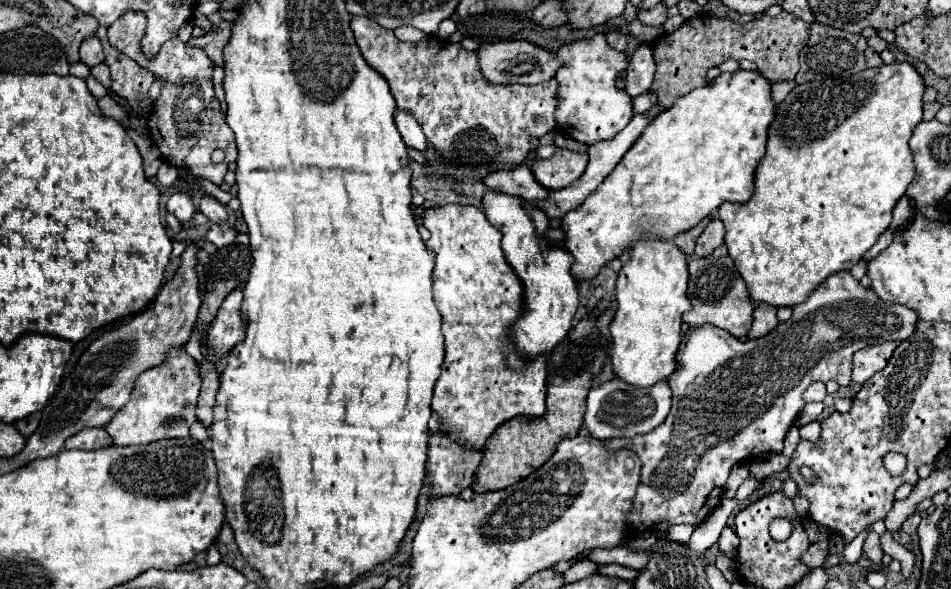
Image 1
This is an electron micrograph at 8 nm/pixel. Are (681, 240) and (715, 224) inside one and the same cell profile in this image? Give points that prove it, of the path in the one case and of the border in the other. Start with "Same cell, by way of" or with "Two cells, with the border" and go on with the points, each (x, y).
Two cells, with the border (693, 256), (694, 249), (696, 248), (697, 238), (701, 235), (701, 232), (703, 232), (705, 226), (709, 223), (710, 217)

